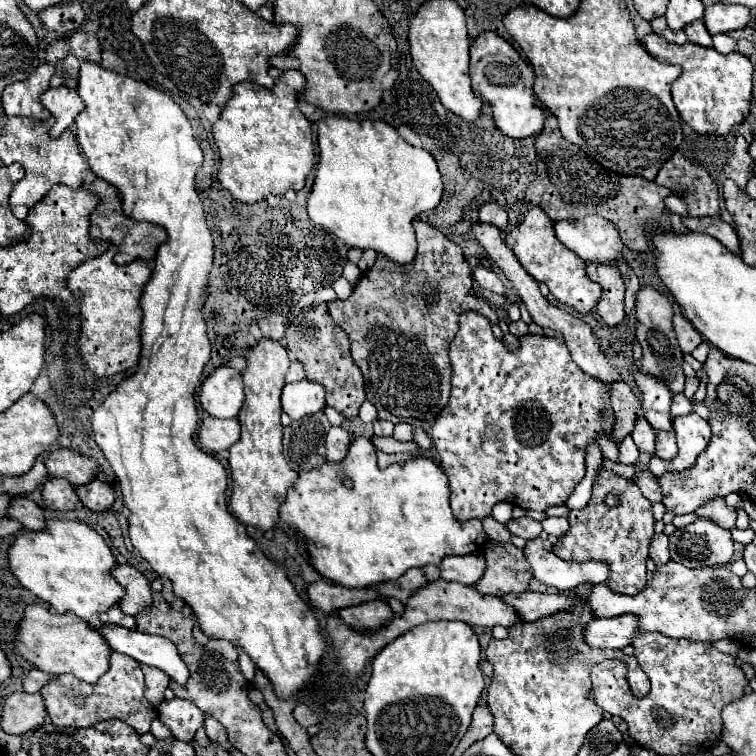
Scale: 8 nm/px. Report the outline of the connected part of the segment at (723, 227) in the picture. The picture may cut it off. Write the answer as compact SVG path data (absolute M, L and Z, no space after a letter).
M684 217L684 225L690 231L702 231L712 235L714 239L718 239L726 249L730 249L732 253L740 253L740 243L738 243L738 235L734 231L734 227L718 217Z

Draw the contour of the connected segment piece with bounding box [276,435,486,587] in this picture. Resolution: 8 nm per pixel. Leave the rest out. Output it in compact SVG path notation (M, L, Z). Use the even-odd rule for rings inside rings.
M358 435L350 441L346 459L340 465L324 463L318 469L300 473L288 489L286 501L280 505L280 521L276 529L302 537L308 549L310 565L328 581L344 587L372 587L386 581L396 581L412 567L440 565L446 555L468 555L478 551L486 535L480 519L458 521L450 511L450 489L442 467L432 459L416 457L402 465L394 463L388 469L378 469L376 453L370 439ZM334 467L342 467L344 475L352 479L352 487L344 487L334 479Z

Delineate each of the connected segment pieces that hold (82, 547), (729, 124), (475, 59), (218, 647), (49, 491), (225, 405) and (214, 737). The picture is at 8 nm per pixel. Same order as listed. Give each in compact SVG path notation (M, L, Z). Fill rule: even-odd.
M48 519L46 531L26 531L16 537L8 551L10 569L18 581L42 601L50 603L58 613L74 611L82 619L108 611L126 593L112 577L116 559L106 541L80 521Z
M650 33L642 39L644 49L664 63L682 67L682 75L672 83L674 105L680 119L696 133L728 135L734 125L740 125L750 113L752 101L752 63L738 51L722 55L714 47L700 47L694 43L668 43L664 37Z
M486 31L474 39L470 45L470 79L474 95L492 107L494 123L504 135L512 139L524 139L542 131L546 109L538 107L536 103L532 89L534 73L522 61L518 51L500 35Z
M206 641L203 649L210 652L218 651L224 659L232 659L232 661L238 659L238 651L228 641Z
M48 479L42 487L42 497L46 501L46 507L54 511L70 511L78 503L74 485L64 479Z
M218 367L200 385L200 405L212 417L218 419L238 417L242 403L244 403L244 389L238 369Z
M206 717L204 729L206 729L206 735L208 735L210 741L218 741L228 753L232 753L232 745L230 745L230 741L226 737L226 729L214 717Z

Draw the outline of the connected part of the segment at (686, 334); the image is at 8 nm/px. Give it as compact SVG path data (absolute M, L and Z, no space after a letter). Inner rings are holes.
M674 313L672 323L674 323L674 331L676 331L680 351L692 353L702 343L702 335L692 327L692 323L688 319L684 319L682 313Z

